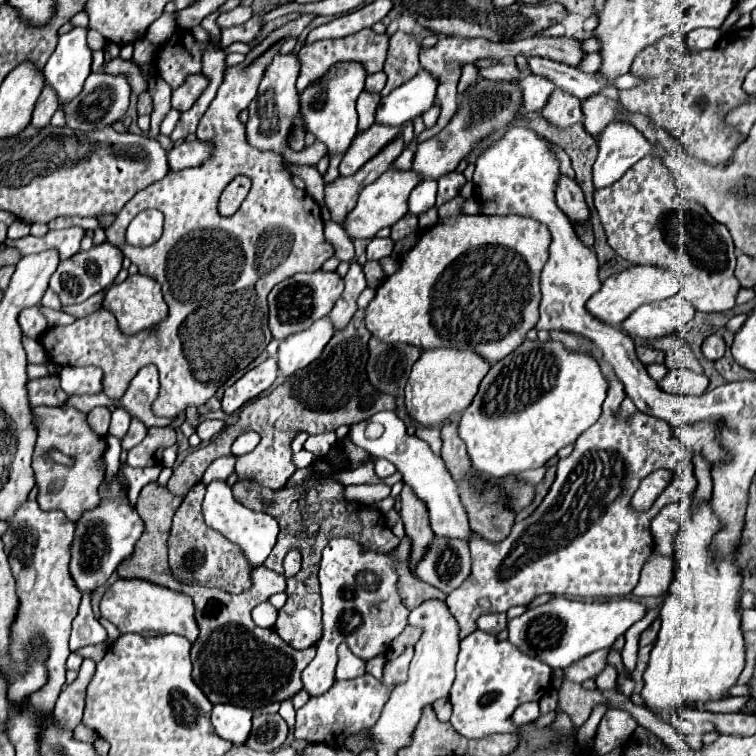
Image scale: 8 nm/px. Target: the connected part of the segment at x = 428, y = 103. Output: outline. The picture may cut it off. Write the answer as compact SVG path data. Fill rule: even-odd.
M421 70L381 100L377 108L377 122L401 126L407 120L415 120L433 106L437 86L437 80L427 70Z

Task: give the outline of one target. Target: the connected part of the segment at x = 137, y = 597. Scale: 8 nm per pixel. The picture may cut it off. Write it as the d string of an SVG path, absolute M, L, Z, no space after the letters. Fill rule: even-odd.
M119 578L101 600L101 616L113 622L121 634L135 632L143 634L143 638L163 636L163 634L179 634L189 642L195 642L199 636L199 626L195 620L195 606L187 594L169 590L159 584L151 584L145 580L123 580Z

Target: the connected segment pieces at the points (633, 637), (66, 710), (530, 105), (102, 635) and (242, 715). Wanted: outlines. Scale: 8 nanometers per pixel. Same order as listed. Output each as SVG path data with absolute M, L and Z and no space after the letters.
M649 610L645 616L645 620L639 620L627 630L625 633L625 645L622 650L622 659L627 672L633 672L633 668L636 666L636 661L638 657L639 650L639 637L641 633L651 625L651 622L657 618L657 610Z
M85 658L77 680L71 686L65 686L63 692L59 694L55 704L55 718L63 728L71 730L81 722L81 712L85 708L85 692L93 674L95 674L95 662L91 658Z
M527 76L519 82L519 86L523 90L523 112L541 110L555 90L555 84L551 84L545 76Z
M85 592L81 598L79 614L72 622L70 650L74 652L81 647L104 643L106 640L107 632L91 610L91 592Z
M217 704L213 708L213 728L223 738L229 740L233 746L243 746L251 732L251 718L253 708L239 708L233 704Z

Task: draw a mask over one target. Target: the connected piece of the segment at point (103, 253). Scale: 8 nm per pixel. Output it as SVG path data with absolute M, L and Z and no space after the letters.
M103 242L99 246L93 246L87 252L79 252L77 256L61 262L59 268L55 270L55 274L51 276L49 288L59 296L63 306L85 302L89 296L93 296L93 294L97 294L97 292L101 292L113 284L115 276L121 270L121 260L123 260L121 250L117 250L115 246L111 248L109 242Z

